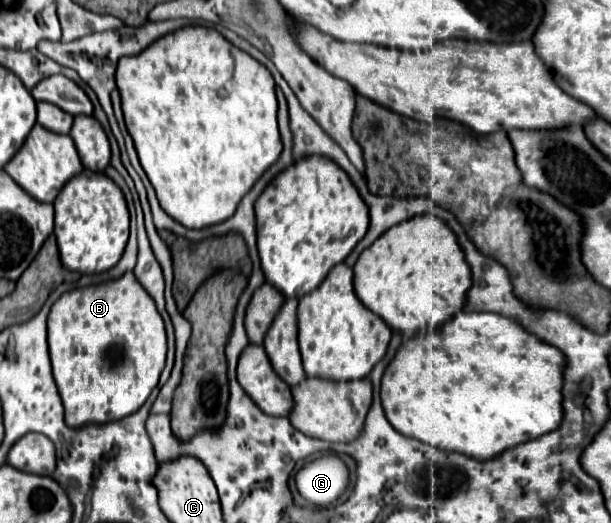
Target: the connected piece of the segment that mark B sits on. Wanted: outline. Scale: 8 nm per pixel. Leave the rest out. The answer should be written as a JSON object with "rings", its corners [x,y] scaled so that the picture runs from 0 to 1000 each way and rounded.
{"rings":[[[216,522],[200,526],[190,537],[177,537],[157,549],[141,549],[141,553],[121,553],[115,560],[105,560],[82,591],[79,602],[79,663],[82,663],[82,686],[85,686],[85,706],[88,706],[88,728],[95,736],[101,771],[105,771],[105,786],[108,786],[108,813],[118,820],[134,820],[141,813],[170,813],[180,805],[196,805],[216,790],[223,790],[236,767],[245,759],[249,744],[259,736],[262,713],[268,709],[272,698],[272,637],[268,637],[268,614],[262,606],[262,598],[255,595],[255,583],[249,579],[249,568],[236,556],[236,549],[229,549],[229,541],[223,541],[223,530]]]}

